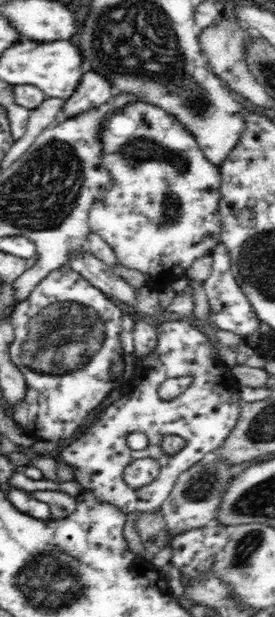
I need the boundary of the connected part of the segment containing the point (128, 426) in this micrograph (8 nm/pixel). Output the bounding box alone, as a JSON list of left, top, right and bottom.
[58,320,241,513]

